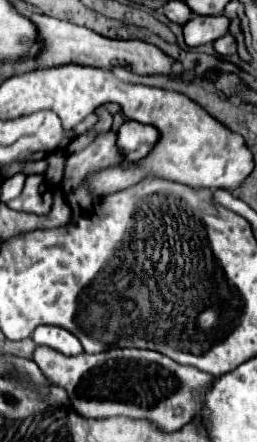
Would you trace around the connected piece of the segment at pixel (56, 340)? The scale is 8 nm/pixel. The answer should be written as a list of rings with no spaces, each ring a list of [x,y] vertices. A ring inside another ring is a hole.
[[[40,325],[32,333],[32,339],[36,341],[36,345],[46,345],[50,349],[56,349],[56,351],[64,353],[64,355],[80,355],[80,353],[84,353],[78,337],[74,337],[72,333],[68,333],[62,327]]]

